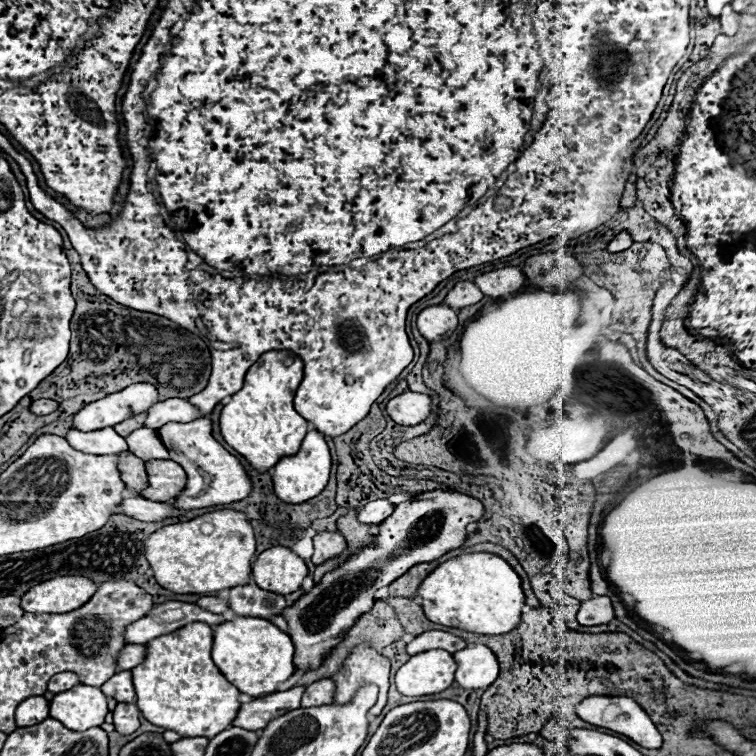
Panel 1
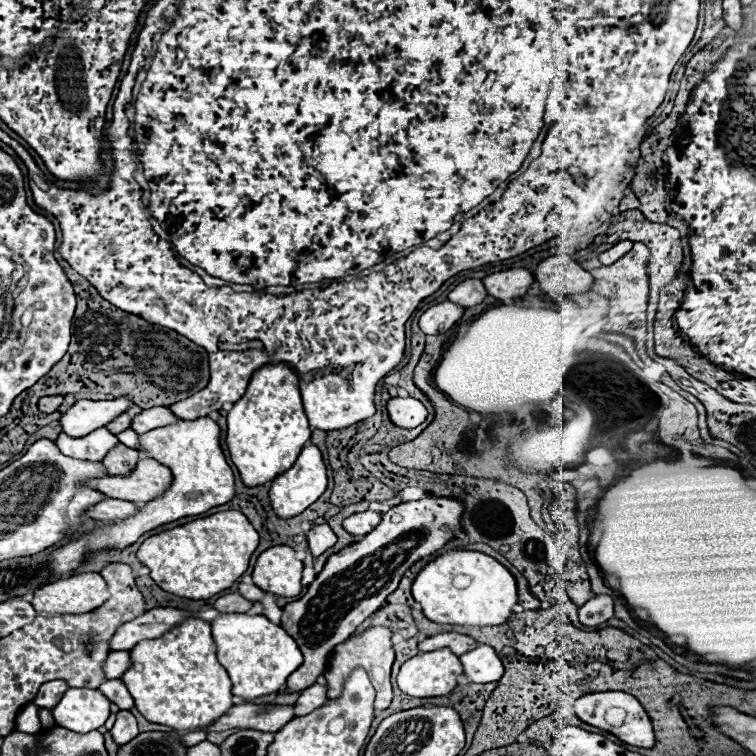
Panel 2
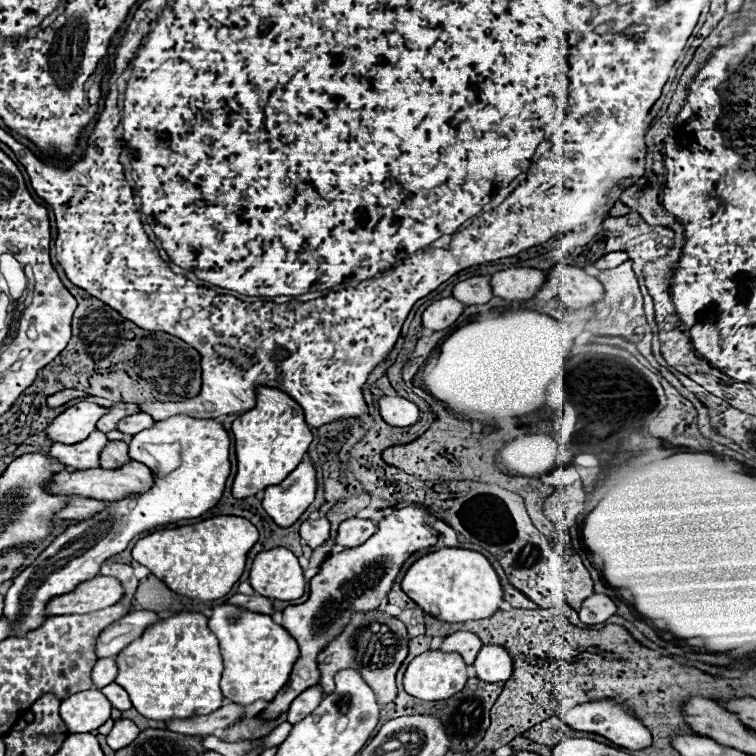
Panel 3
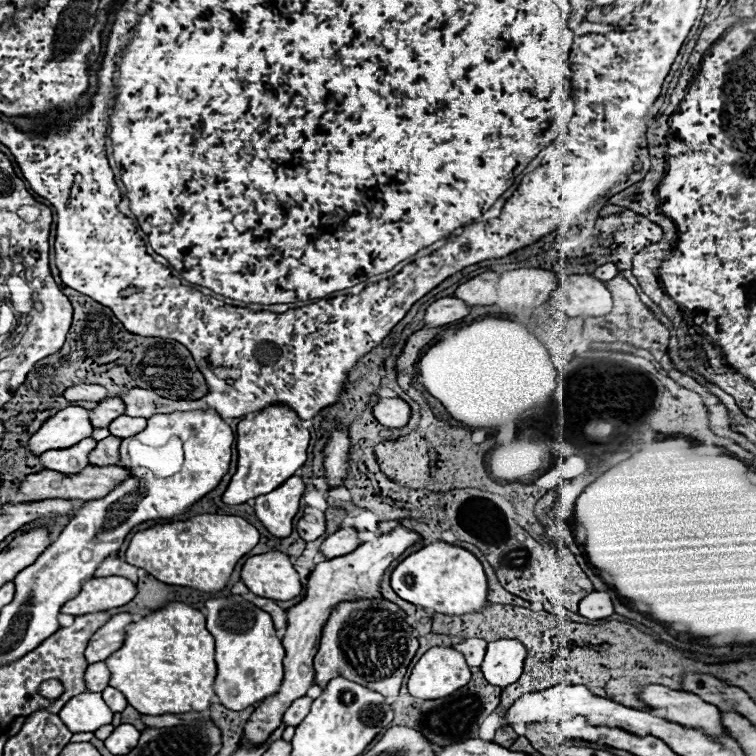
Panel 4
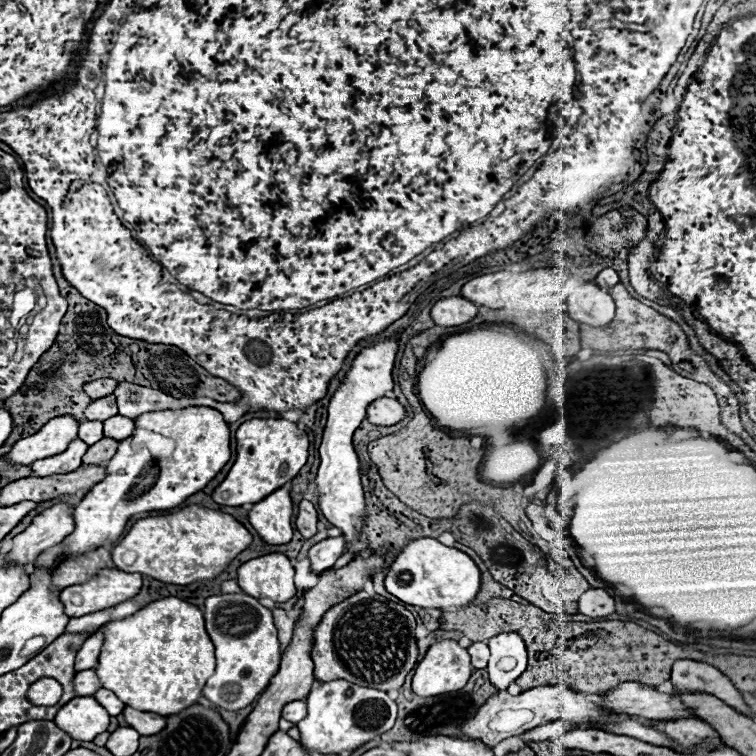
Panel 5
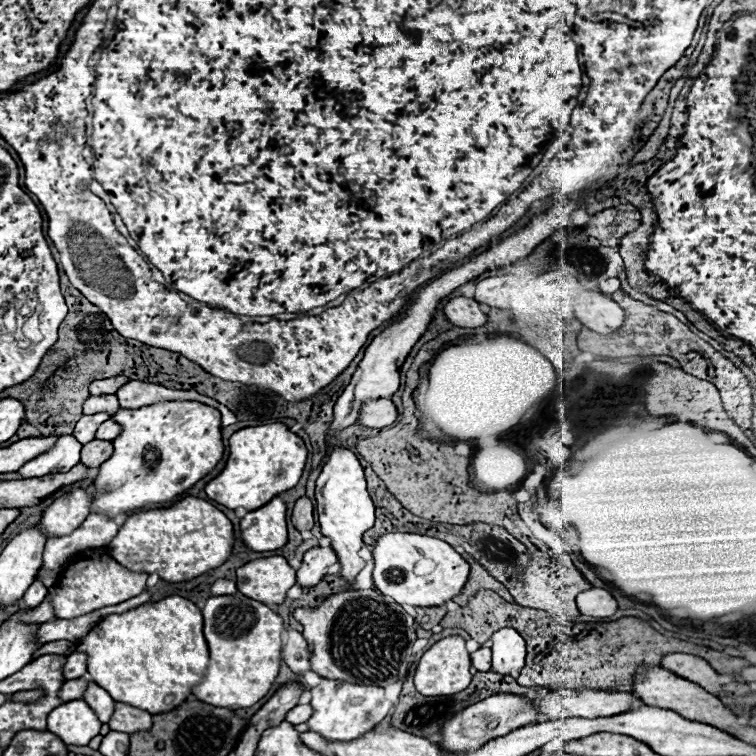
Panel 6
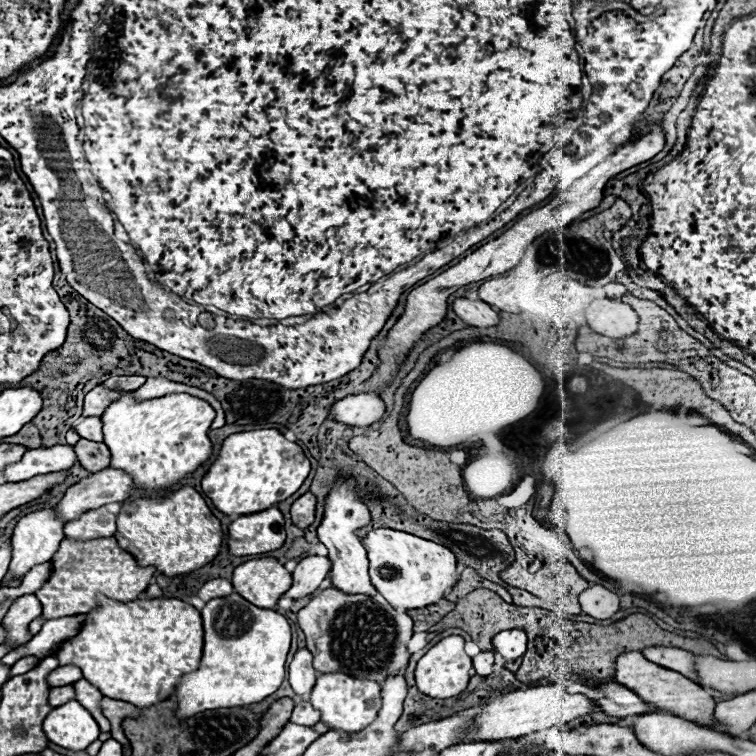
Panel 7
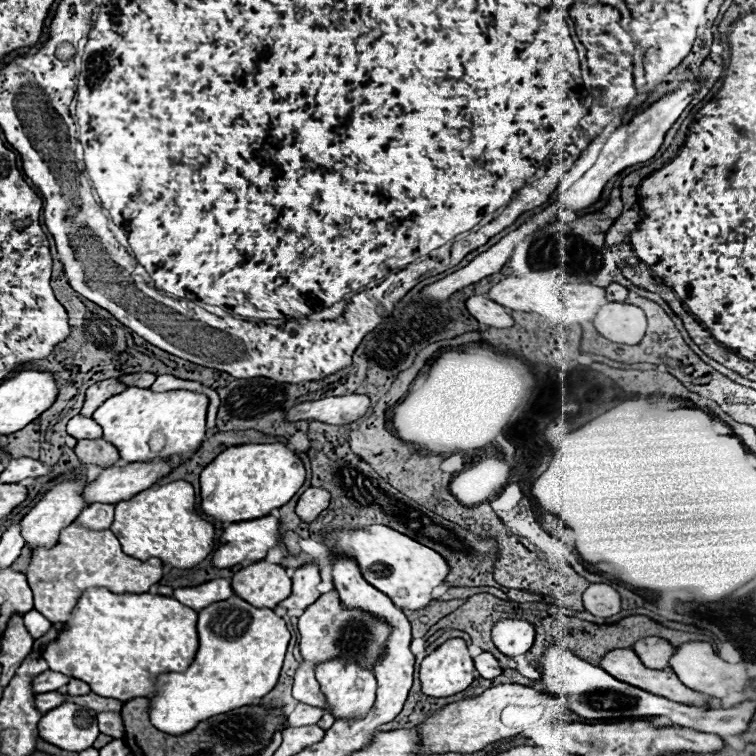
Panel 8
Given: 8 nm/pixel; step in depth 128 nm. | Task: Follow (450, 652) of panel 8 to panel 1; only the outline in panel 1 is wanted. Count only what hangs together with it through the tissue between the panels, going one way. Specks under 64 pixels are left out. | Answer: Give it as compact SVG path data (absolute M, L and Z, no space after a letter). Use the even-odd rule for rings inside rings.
M428 650L410 656L396 672L396 688L404 696L438 694L452 686L456 662L446 650Z

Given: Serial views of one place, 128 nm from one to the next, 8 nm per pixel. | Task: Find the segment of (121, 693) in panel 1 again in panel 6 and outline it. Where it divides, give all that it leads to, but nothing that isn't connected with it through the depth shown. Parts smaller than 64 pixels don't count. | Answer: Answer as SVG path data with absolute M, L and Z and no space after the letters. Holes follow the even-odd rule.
M88 682L88 688L84 692L84 702L88 702L88 706L96 712L96 716L102 724L106 724L110 720L110 716L114 712L114 700L110 698L110 694L104 688L96 686L94 682Z

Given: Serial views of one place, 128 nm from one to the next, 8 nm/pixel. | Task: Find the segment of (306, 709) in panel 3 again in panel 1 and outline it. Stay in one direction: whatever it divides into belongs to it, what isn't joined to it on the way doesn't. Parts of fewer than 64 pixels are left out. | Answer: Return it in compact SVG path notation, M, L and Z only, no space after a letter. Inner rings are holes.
M330 678L318 680L310 684L302 696L302 706L312 708L312 706L324 706L334 702L334 682Z

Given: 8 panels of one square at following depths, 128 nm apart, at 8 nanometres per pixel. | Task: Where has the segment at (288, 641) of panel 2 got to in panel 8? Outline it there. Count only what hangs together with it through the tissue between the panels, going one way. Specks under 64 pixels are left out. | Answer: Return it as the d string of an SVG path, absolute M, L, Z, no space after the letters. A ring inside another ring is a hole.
M232 596L222 602L214 602L208 608L200 610L198 612L198 636L200 636L200 644L198 644L198 652L192 664L184 672L160 674L156 678L154 694L148 698L150 722L160 732L166 732L172 736L186 734L192 730L192 726L196 728L200 722L212 716L226 714L234 708L242 708L248 704L258 704L276 686L280 668L284 662L286 646L290 640L288 626L282 618L278 618L270 608L254 608L252 604L248 604L246 600L238 596Z

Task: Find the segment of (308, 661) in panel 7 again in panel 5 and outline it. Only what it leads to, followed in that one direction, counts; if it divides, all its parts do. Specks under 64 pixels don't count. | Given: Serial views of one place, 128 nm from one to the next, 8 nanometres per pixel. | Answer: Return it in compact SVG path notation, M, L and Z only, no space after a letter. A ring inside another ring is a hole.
M274 608L272 610L272 614L274 614L274 624L276 624L276 628L278 628L278 640L280 640L280 648L282 648L282 652L288 648L288 644L292 642L292 632L294 632L294 620L290 620L288 616L286 616L286 612L284 610L280 610L280 608Z

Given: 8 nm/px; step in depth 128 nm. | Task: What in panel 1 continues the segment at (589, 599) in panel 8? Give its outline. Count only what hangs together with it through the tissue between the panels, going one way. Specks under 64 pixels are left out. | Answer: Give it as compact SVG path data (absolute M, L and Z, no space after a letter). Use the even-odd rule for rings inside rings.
M594 596L586 602L582 602L578 610L578 622L582 626L598 626L614 620L612 602L608 596Z

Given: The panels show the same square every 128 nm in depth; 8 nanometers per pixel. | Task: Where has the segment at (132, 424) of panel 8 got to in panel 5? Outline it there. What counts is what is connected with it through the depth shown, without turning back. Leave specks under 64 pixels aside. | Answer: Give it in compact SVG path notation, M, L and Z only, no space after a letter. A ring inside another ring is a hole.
M188 406L180 410L154 410L134 418L134 434L118 442L118 452L106 462L106 478L98 482L74 510L76 528L66 536L64 546L68 558L78 558L88 550L116 542L128 522L128 516L168 510L182 504L188 496L202 490L230 460L230 430L222 414L208 406ZM152 436L166 436L174 440L170 458L150 458Z

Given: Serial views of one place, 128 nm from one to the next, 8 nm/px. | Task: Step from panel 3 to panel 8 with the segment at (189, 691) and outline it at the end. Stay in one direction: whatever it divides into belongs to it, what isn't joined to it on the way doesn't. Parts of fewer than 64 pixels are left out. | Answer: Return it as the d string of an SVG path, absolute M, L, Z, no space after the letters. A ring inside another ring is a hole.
M90 588L86 590L72 616L64 622L58 636L42 650L44 660L50 670L68 674L70 678L80 678L92 686L92 692L104 698L114 698L120 702L128 702L132 698L148 698L154 692L154 682L160 674L166 672L184 672L194 654L198 650L198 630L196 630L198 614L180 604L176 598L160 596L160 594L114 594L106 588Z

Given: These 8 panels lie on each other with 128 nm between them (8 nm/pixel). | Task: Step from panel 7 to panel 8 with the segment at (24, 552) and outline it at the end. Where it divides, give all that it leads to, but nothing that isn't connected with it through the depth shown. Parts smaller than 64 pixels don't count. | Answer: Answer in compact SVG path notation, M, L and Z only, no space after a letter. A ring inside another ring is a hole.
M72 472L70 478L66 478L64 482L52 486L42 498L40 502L22 518L22 536L26 540L26 546L30 546L32 550L36 546L54 546L58 542L58 532L66 526L70 526L78 516L80 510L84 510L88 506L86 498L84 498L84 488L90 484L90 480L86 478L86 472L76 474Z

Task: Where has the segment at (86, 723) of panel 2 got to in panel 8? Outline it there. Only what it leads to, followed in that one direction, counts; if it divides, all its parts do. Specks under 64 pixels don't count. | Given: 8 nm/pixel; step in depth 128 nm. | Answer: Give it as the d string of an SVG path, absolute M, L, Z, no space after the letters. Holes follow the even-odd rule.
M70 702L52 708L38 722L40 738L68 752L82 752L90 748L100 734L96 726L96 712L82 708L82 728L76 724L76 714L78 706Z

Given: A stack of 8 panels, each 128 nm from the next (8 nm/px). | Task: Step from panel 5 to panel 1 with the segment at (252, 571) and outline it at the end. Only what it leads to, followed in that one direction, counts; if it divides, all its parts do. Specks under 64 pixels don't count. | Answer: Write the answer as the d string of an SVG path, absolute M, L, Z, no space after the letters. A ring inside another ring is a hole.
M274 546L264 550L254 564L252 576L256 584L268 592L292 594L302 586L308 568L306 562L290 548Z

